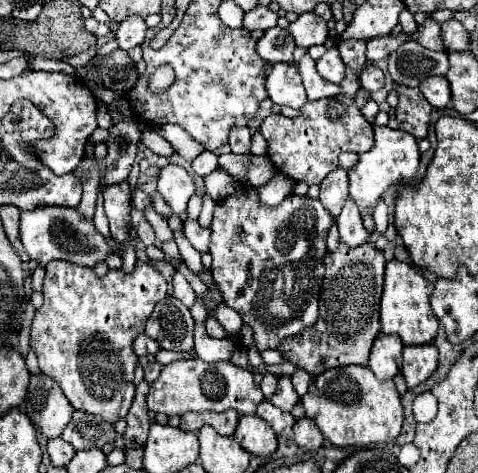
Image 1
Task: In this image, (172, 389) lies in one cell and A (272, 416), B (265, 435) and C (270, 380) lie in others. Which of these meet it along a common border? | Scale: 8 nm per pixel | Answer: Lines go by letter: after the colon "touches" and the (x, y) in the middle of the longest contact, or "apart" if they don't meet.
A: touches (257, 405)
B: touches (247, 414)
C: touches (261, 390)

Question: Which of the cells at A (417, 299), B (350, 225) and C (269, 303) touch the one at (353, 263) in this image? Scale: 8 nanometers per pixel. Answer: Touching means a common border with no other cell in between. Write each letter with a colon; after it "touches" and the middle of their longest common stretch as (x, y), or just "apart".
A: touches (381, 296)
B: touches (351, 246)
C: touches (318, 306)

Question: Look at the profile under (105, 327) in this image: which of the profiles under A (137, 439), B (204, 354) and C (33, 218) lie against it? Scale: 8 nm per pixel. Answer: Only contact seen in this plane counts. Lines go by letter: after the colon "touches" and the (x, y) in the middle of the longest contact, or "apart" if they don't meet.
A: touches (131, 402)
B: apart
C: touches (70, 262)

